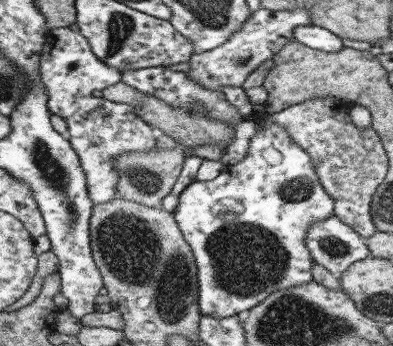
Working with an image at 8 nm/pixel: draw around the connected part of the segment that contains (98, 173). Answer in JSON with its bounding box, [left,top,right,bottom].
[39,27,157,205]

